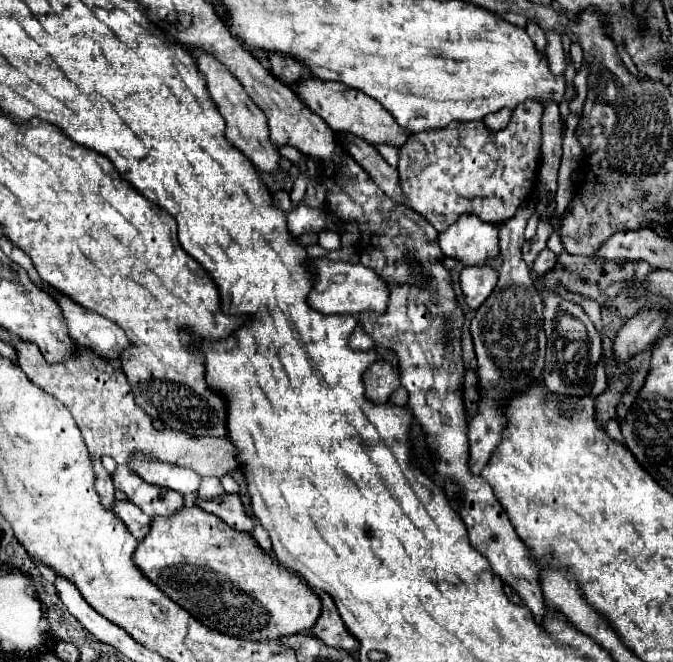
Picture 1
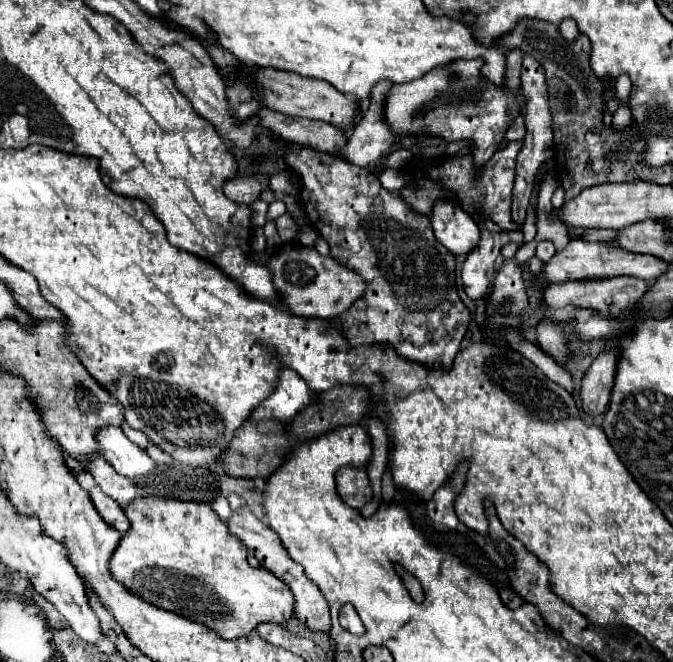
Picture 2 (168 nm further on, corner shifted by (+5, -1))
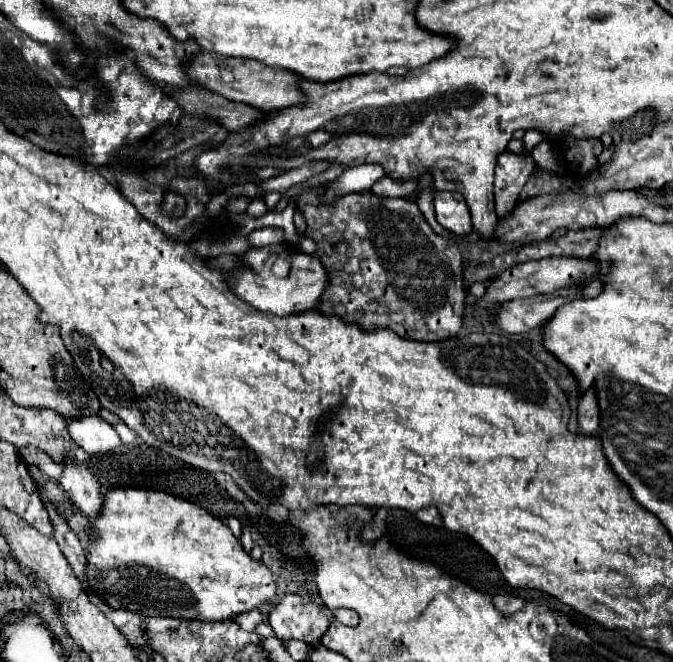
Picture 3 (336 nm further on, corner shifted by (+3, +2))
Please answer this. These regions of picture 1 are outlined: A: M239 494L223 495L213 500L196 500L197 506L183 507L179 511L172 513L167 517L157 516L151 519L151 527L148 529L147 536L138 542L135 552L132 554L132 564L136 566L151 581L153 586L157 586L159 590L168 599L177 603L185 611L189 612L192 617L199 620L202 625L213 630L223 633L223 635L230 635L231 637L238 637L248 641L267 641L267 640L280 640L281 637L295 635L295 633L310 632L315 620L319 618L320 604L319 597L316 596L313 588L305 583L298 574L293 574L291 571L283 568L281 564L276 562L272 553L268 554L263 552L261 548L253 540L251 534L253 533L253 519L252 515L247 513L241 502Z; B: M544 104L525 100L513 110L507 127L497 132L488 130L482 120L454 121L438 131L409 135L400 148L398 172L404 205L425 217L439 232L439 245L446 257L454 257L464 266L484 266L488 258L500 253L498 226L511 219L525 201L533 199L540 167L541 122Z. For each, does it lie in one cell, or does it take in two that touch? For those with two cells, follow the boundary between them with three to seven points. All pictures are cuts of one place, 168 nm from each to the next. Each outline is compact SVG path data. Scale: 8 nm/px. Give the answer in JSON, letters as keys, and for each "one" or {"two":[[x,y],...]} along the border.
{"A":{"two":[[197,506],[212,512],[230,528],[250,534]]},"B":{"two":[[497,226],[481,220],[470,212],[463,212],[445,230],[439,232]]}}

